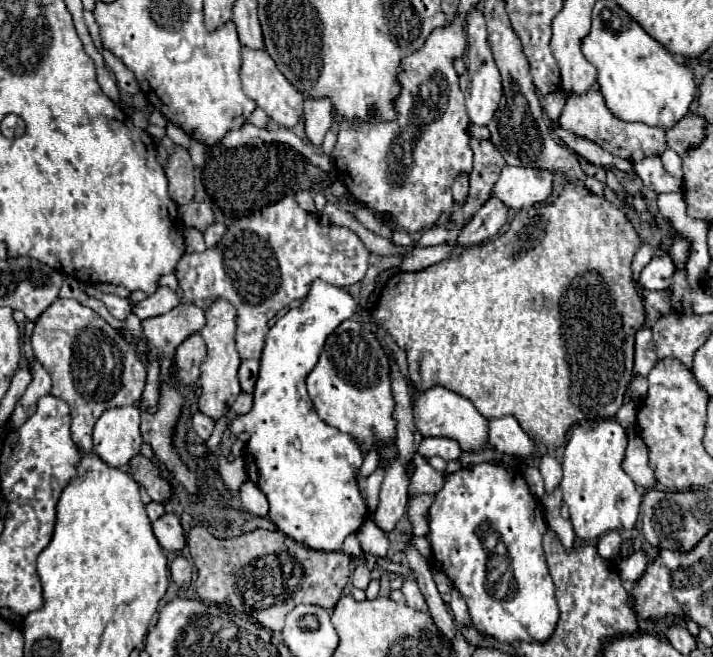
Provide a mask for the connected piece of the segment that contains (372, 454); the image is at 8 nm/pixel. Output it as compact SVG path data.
M371 449L371 451L367 451L365 453L365 461L363 461L363 465L361 465L361 475L371 475L377 467L381 467L381 457L379 457L379 453L377 453L377 449Z

